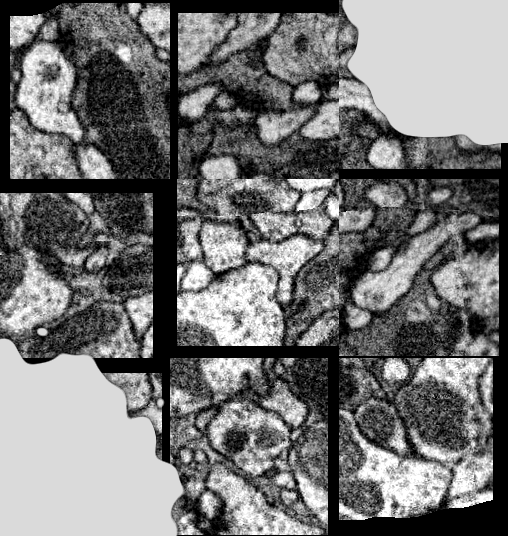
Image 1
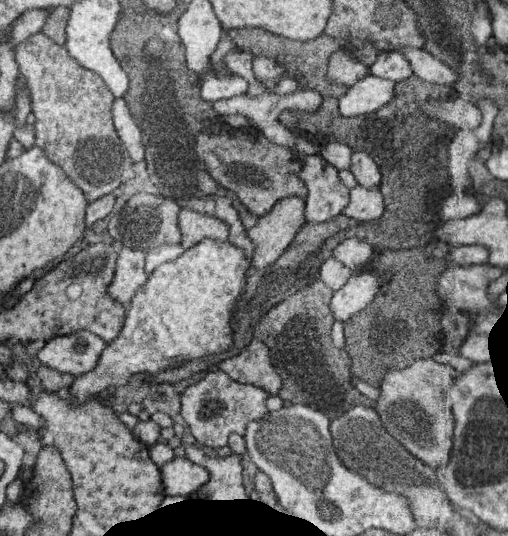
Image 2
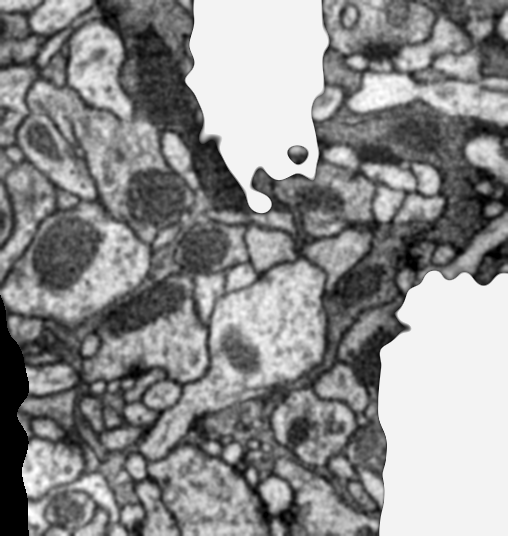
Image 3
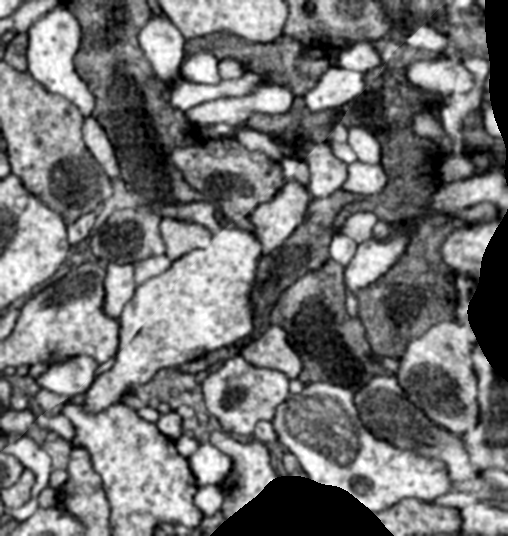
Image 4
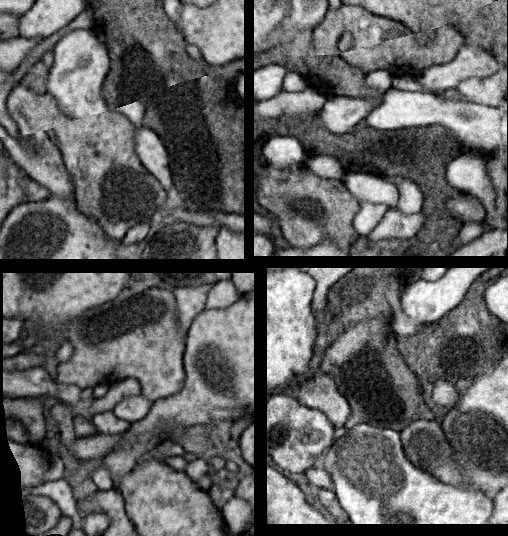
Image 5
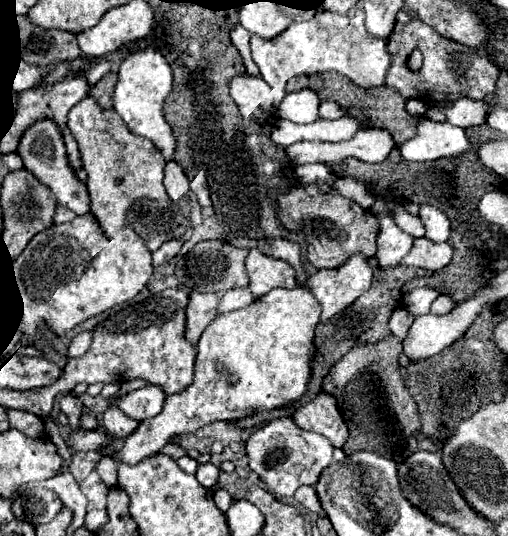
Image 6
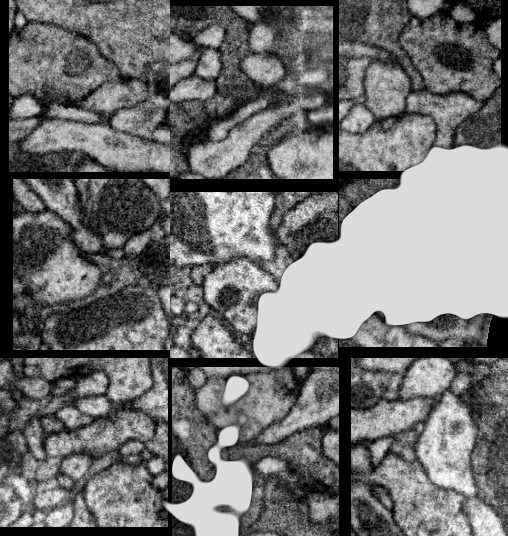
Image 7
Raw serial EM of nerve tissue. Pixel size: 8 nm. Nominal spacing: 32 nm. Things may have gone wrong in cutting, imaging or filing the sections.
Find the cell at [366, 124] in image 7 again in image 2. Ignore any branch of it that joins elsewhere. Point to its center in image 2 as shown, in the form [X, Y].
[163, 254]

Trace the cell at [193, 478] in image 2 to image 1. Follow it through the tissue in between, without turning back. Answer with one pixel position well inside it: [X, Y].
[210, 506]

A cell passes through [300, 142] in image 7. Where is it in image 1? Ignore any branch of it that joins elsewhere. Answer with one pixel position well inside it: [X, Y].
[483, 280]

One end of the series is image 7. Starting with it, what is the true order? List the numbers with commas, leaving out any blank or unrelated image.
7, 1, 5, 3, 6, 4, 2

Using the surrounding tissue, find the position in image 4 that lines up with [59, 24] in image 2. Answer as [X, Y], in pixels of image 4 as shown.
[21, 50]

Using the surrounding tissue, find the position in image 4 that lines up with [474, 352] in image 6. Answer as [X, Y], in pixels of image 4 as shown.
[419, 272]

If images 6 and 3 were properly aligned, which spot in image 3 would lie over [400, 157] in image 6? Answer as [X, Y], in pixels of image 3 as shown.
[349, 111]

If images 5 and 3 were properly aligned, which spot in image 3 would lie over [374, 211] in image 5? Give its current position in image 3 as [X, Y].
[393, 198]

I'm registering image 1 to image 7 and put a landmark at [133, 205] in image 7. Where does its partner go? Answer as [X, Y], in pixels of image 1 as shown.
[58, 222]

